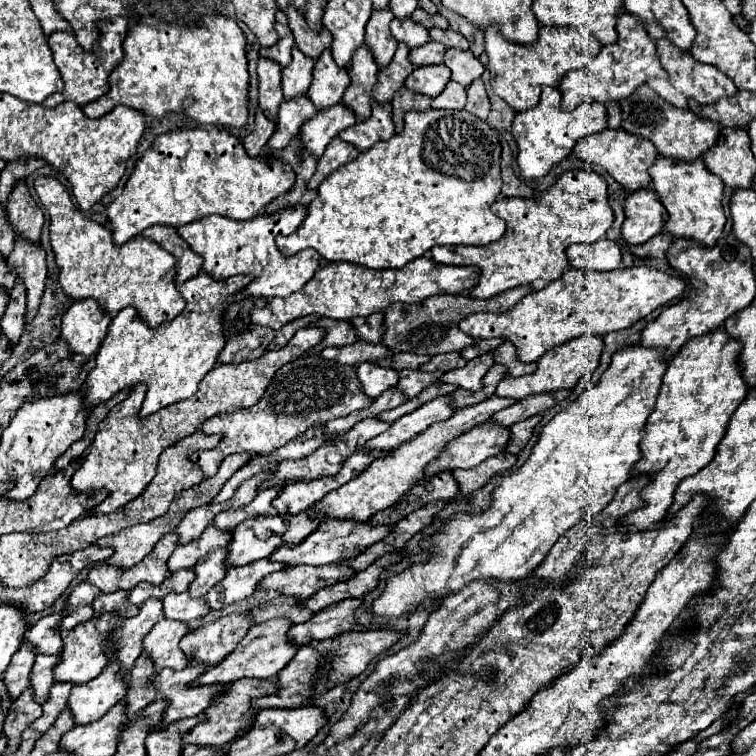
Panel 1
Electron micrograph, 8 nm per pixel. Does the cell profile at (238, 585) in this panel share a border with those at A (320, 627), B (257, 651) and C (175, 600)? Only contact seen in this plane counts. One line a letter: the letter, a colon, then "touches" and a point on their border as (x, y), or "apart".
A: apart
B: apart
C: touches (205, 603)

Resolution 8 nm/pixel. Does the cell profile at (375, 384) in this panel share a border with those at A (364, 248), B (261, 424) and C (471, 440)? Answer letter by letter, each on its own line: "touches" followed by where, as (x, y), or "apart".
A: apart
B: touches (358, 385)
C: apart

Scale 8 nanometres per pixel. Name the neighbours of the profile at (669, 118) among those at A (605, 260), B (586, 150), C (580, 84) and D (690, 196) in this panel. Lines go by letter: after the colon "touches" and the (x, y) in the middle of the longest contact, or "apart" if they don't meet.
A: apart
B: touches (642, 138)
C: touches (633, 92)
D: touches (678, 160)

